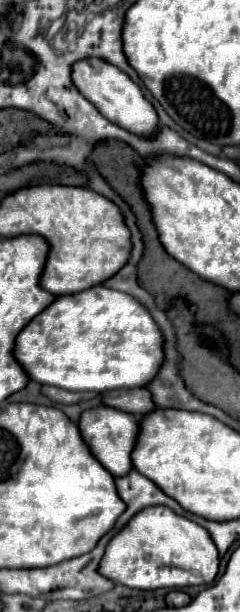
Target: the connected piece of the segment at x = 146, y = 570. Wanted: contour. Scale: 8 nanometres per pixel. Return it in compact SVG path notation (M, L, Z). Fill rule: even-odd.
M152 506L138 512L128 526L110 540L100 562L100 574L138 590L184 588L212 584L218 574L218 564L218 550L202 526L174 514L166 506Z

